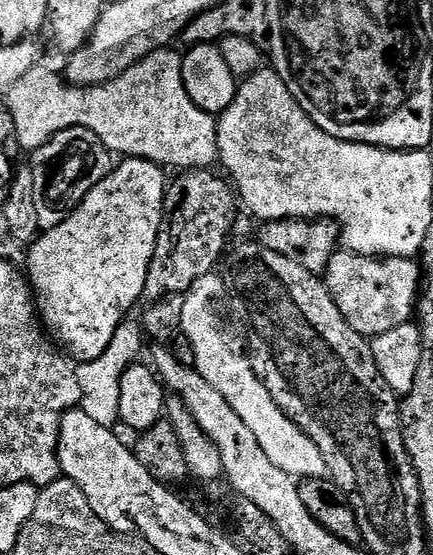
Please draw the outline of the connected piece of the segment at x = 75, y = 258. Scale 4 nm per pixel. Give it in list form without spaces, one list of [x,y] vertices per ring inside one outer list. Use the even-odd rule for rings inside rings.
[[[121,159],[107,178],[98,182],[98,186],[86,194],[84,201],[66,219],[38,235],[29,247],[31,250],[26,276],[34,293],[38,315],[43,327],[54,337],[55,343],[73,361],[99,361],[118,326],[131,313],[128,311],[136,303],[141,303],[158,234],[164,223],[164,176],[165,169],[149,160]]]

